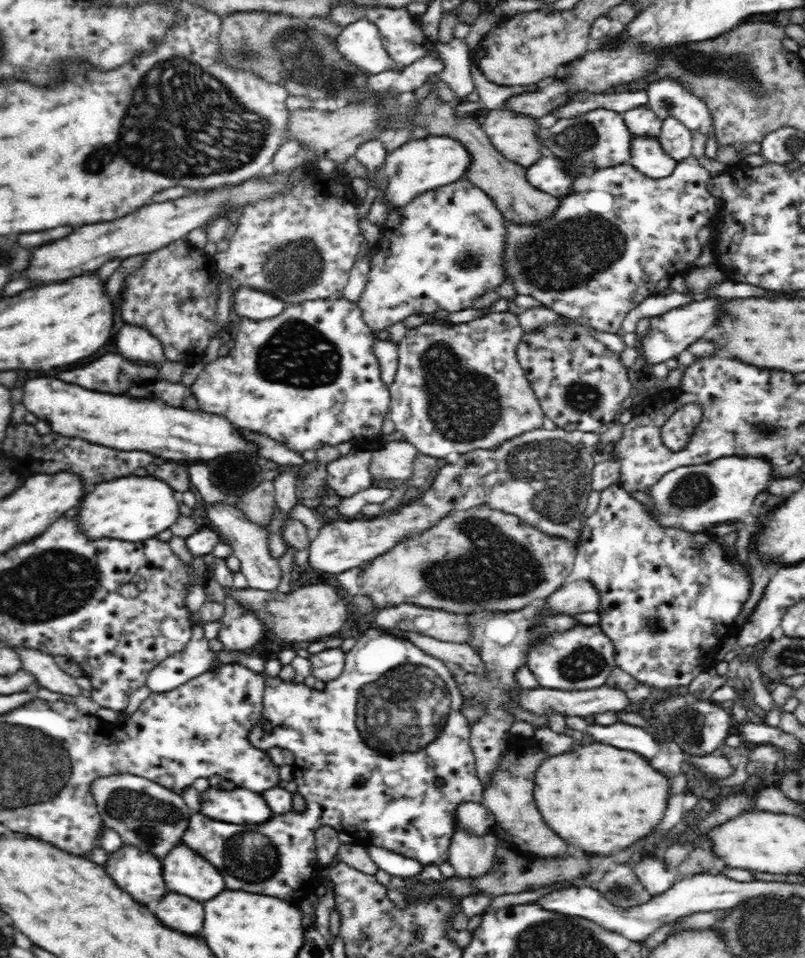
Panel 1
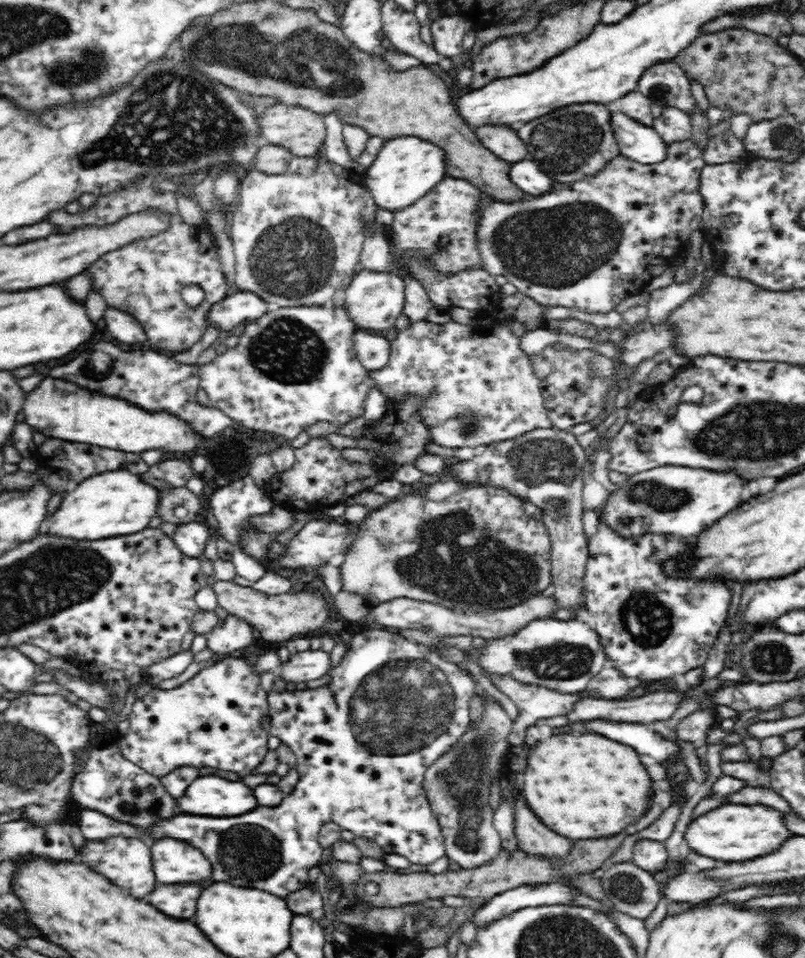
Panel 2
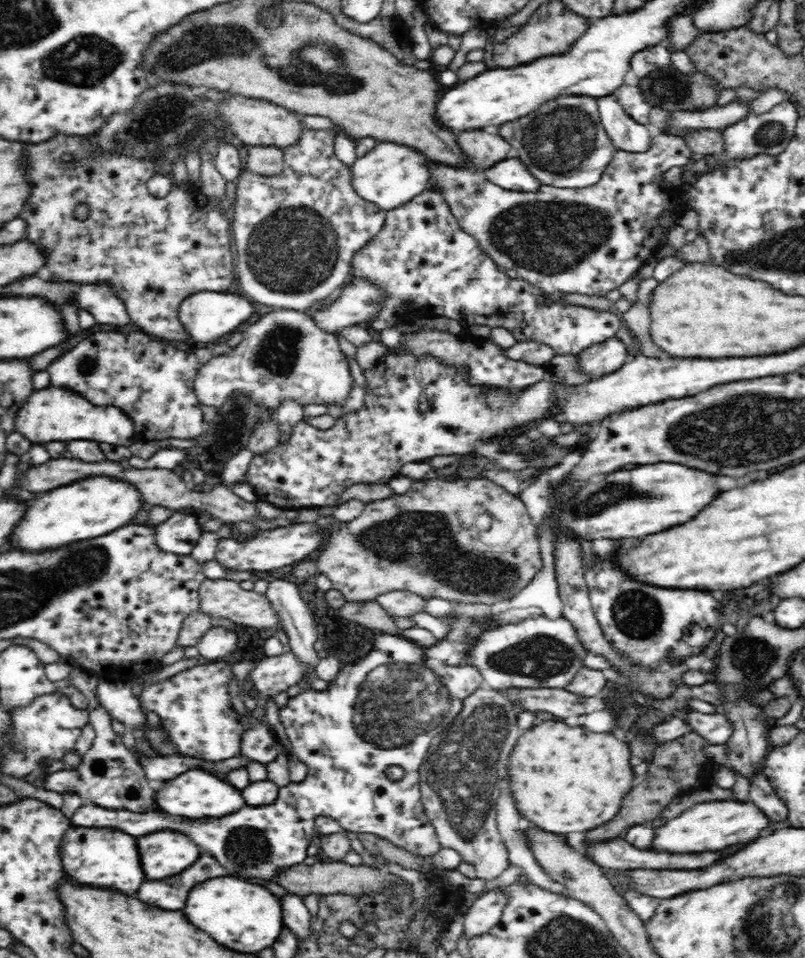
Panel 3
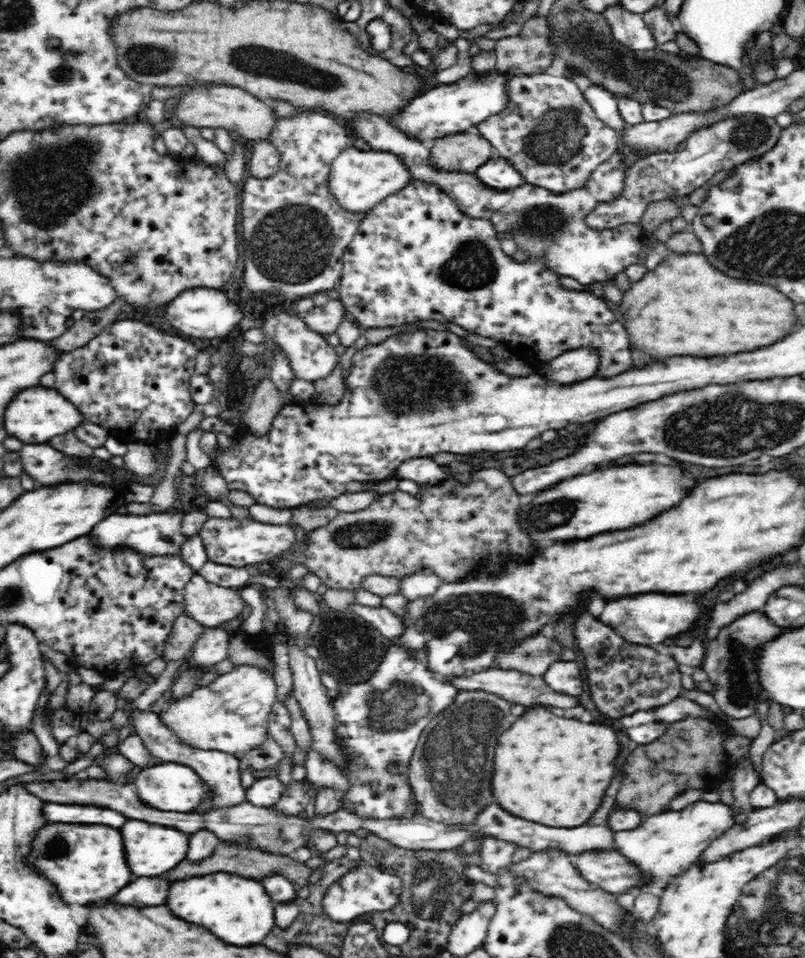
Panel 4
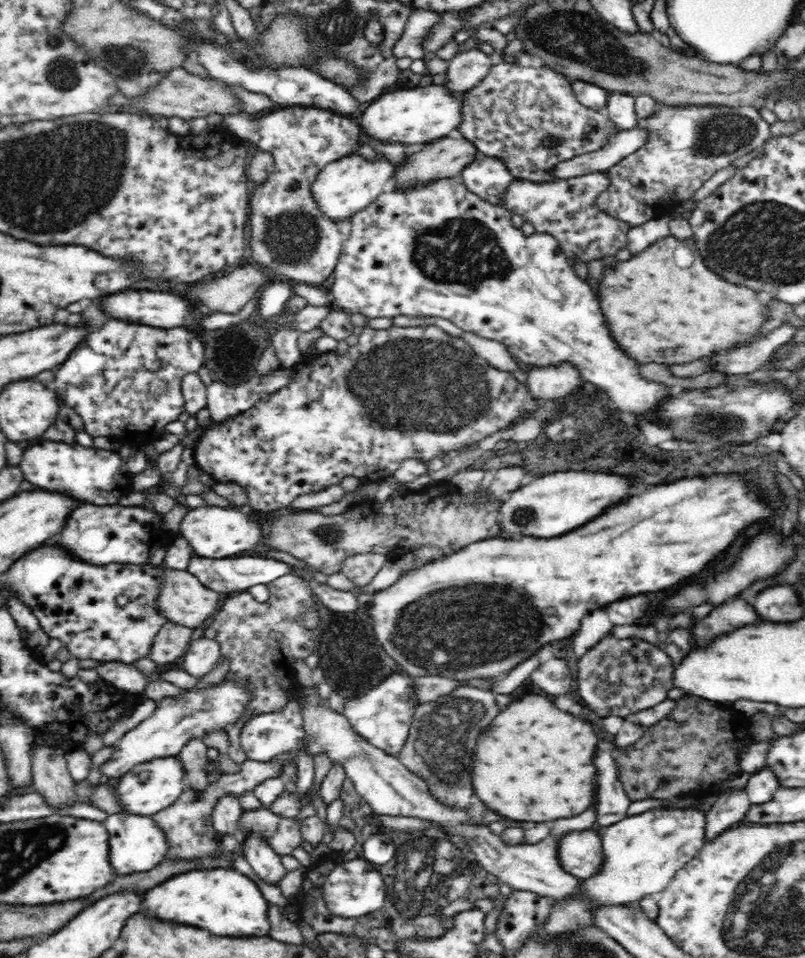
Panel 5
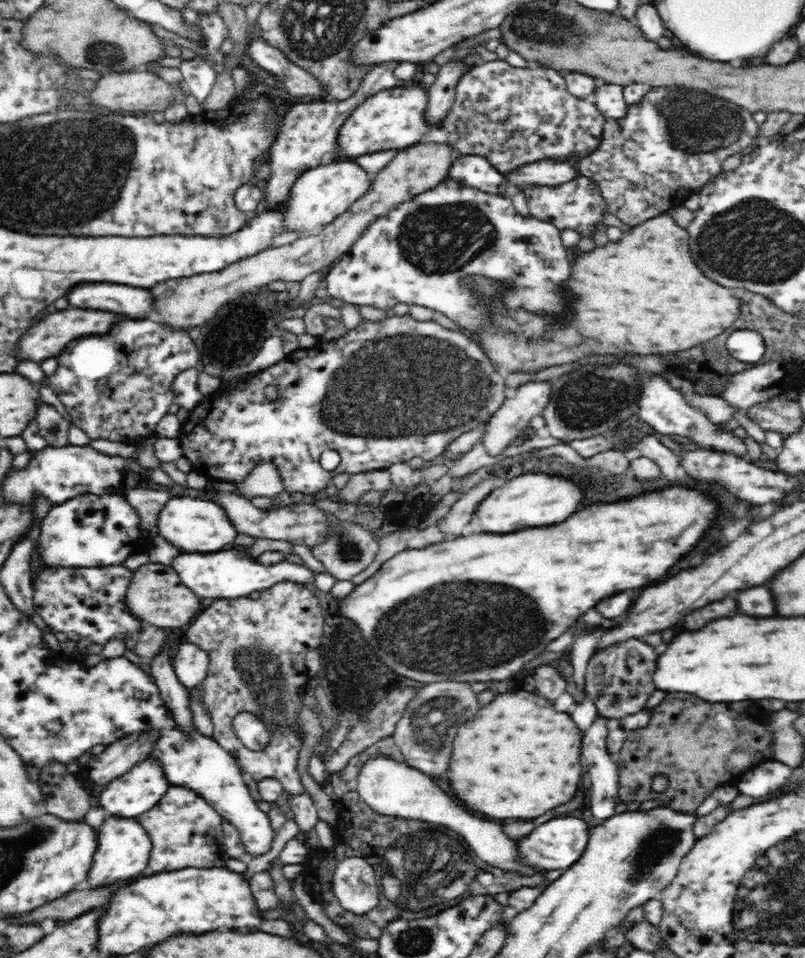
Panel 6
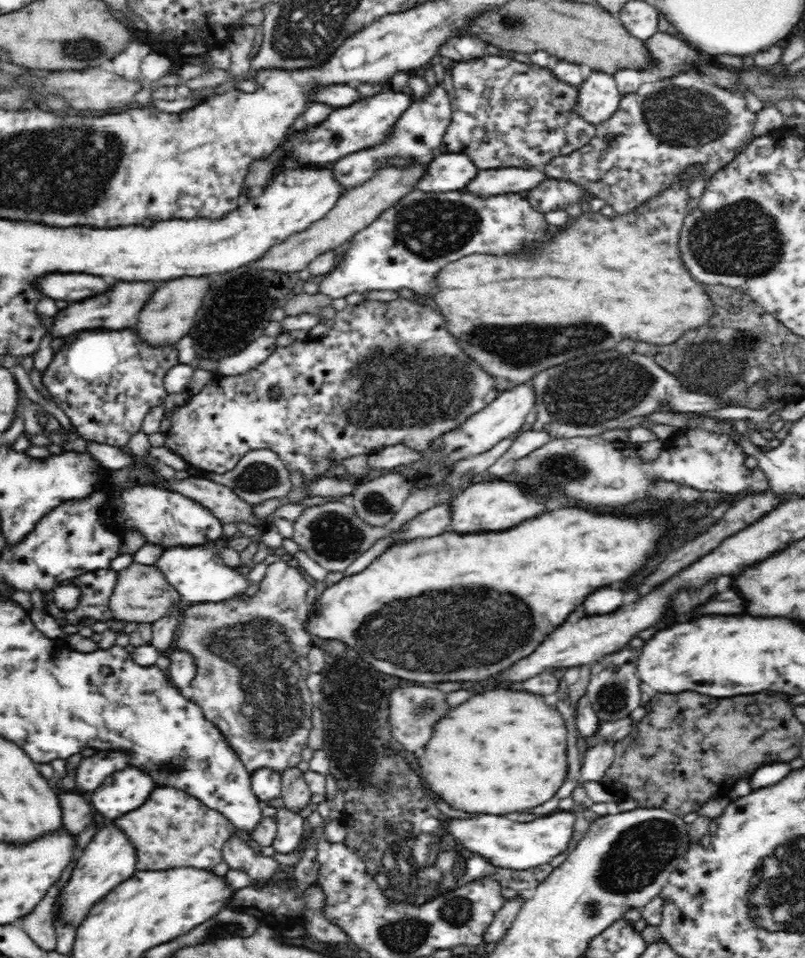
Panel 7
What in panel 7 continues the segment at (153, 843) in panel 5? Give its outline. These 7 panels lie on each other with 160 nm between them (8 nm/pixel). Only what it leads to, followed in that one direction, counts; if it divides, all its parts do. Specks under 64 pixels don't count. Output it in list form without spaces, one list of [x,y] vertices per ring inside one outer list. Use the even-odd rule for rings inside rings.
[[[102,820],[100,828],[96,831],[90,844],[83,848],[82,856],[76,860],[73,868],[72,877],[66,883],[63,894],[61,895],[61,918],[74,926],[80,926],[86,918],[90,908],[94,903],[100,902],[104,896],[112,892],[116,885],[122,884],[137,871],[137,855],[131,840],[127,838],[114,822]]]

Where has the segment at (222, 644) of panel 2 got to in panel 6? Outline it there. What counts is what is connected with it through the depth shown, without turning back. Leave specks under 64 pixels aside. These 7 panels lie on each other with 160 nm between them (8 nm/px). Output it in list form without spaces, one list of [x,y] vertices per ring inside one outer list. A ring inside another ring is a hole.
[[[178,642],[172,653],[172,662],[175,674],[185,687],[193,687],[206,679],[209,665],[209,656],[195,644]]]

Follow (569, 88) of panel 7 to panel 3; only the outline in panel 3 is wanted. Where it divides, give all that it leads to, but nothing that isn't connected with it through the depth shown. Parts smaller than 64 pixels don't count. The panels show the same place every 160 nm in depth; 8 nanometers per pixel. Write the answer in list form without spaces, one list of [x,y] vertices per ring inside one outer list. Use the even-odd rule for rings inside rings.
[[[560,96],[539,105],[533,113],[507,121],[496,129],[513,146],[514,154],[542,185],[557,188],[587,188],[596,184],[617,148],[600,119],[597,99],[590,96]]]

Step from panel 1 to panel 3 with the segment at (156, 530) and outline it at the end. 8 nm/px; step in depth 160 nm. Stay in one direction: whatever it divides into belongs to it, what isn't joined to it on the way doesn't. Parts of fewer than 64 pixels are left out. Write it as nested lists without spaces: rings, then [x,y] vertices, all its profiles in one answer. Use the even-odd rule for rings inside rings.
[[[94,476],[74,482],[70,486],[56,488],[28,504],[24,520],[11,532],[10,544],[14,549],[18,546],[22,551],[34,553],[64,546],[76,540],[104,536],[106,532],[114,532],[114,528],[120,528],[122,524],[130,524],[140,512],[142,500],[140,492],[132,484],[118,478]]]

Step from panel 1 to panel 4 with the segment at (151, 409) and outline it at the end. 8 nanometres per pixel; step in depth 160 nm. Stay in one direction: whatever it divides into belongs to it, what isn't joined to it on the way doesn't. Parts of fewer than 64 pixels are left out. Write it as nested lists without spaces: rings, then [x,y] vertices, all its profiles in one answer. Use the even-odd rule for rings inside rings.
[[[34,386],[22,390],[6,408],[4,414],[4,426],[10,436],[20,438],[26,444],[42,444],[48,442],[52,436],[60,436],[66,432],[72,432],[76,426],[80,426],[84,420],[78,416],[76,407],[62,396],[55,388]]]

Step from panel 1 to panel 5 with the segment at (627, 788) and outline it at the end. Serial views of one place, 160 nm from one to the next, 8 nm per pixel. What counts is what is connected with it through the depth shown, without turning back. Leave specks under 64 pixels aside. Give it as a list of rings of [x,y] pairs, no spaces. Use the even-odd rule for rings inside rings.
[[[526,696],[510,704],[506,712],[502,712],[494,720],[490,730],[494,732],[480,736],[480,744],[472,760],[472,782],[476,788],[476,796],[490,810],[498,812],[500,816],[512,818],[515,822],[548,824],[558,818],[580,816],[592,806],[596,794],[594,754],[600,742],[592,724],[574,718],[572,714],[560,712],[544,696]]]

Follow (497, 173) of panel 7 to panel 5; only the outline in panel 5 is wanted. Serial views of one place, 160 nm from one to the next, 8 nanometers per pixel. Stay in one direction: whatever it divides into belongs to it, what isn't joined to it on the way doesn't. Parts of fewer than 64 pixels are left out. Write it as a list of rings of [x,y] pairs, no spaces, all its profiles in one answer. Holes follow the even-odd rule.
[[[636,126],[629,130],[619,130],[616,135],[611,136],[610,142],[604,148],[558,163],[553,168],[553,174],[558,179],[566,179],[590,172],[606,172],[607,169],[618,164],[623,157],[630,156],[646,143],[646,128]]]

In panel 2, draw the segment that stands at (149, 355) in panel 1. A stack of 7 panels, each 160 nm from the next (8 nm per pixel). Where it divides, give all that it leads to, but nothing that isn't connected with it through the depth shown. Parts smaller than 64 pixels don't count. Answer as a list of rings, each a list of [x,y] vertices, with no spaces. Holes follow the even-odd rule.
[[[108,307],[103,316],[108,332],[114,340],[124,346],[149,344],[143,326],[132,315]]]

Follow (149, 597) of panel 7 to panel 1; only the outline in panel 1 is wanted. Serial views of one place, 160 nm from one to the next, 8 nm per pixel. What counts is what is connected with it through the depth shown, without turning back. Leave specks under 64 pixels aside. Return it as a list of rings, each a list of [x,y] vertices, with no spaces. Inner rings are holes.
[[[312,584],[288,594],[279,591],[265,591],[248,587],[247,589],[224,588],[225,593],[246,608],[254,611],[263,622],[265,629],[274,632],[282,640],[291,643],[314,642],[326,640],[338,633],[349,618],[351,607],[343,596],[328,584]]]

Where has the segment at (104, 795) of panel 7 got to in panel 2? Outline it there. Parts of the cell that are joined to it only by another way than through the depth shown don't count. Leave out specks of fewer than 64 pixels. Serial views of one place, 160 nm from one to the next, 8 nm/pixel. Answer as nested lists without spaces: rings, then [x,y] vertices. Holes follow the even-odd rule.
[[[214,774],[196,777],[184,796],[176,799],[178,813],[204,817],[242,816],[258,806],[253,788],[242,780],[230,781]]]

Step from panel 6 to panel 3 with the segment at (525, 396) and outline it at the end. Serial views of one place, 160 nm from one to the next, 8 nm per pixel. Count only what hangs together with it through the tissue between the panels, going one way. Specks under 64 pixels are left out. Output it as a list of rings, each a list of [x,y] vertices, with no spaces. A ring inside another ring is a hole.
[[[616,337],[593,344],[578,354],[581,368],[594,378],[617,371],[631,357],[628,346]]]

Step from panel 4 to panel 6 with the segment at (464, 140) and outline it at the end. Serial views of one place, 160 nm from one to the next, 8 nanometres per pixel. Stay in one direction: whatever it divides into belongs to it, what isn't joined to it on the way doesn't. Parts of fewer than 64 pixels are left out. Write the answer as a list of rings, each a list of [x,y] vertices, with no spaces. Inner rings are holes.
[[[416,143],[410,148],[400,150],[373,178],[371,189],[317,234],[298,237],[295,241],[281,247],[270,247],[248,259],[229,264],[218,272],[172,279],[149,288],[155,304],[156,319],[164,326],[188,331],[190,328],[200,326],[206,320],[210,320],[210,316],[218,314],[218,310],[224,304],[228,304],[236,298],[242,298],[250,292],[256,292],[258,288],[274,282],[274,280],[300,282],[311,274],[322,271],[326,266],[331,266],[336,258],[347,253],[354,241],[358,240],[362,232],[378,216],[384,216],[392,208],[406,203],[414,196],[427,192],[444,182],[451,164],[460,157],[462,155],[448,143]]]

